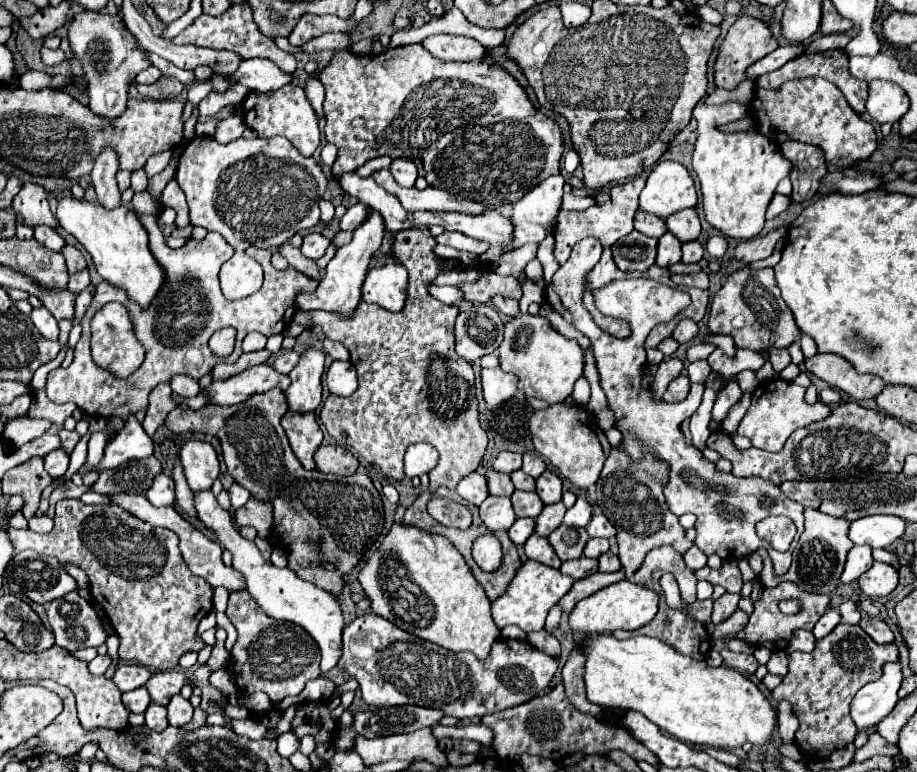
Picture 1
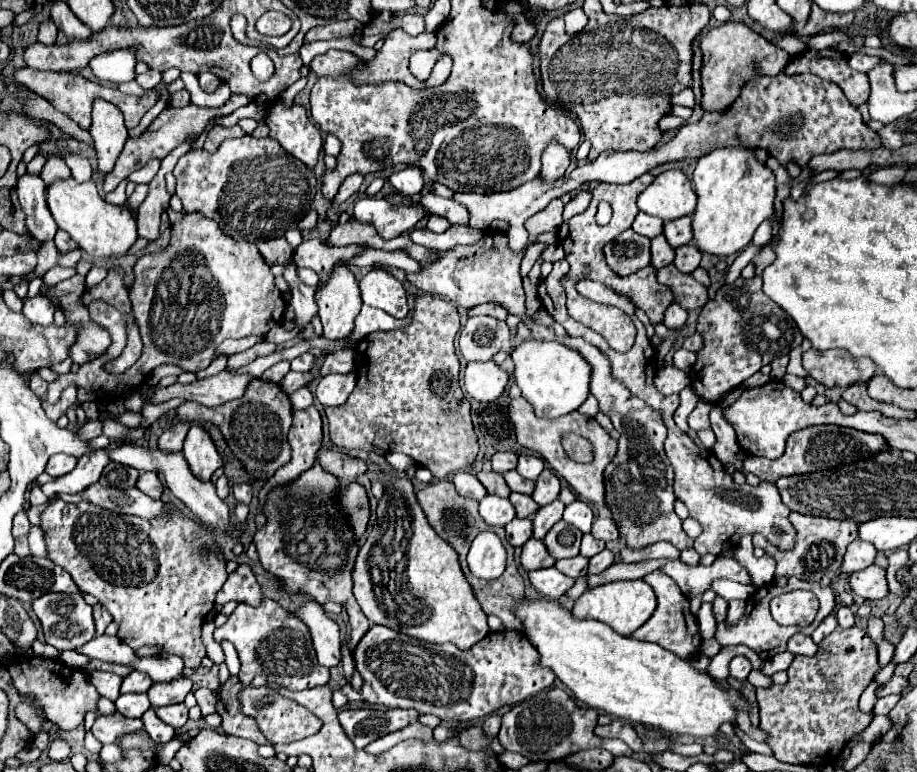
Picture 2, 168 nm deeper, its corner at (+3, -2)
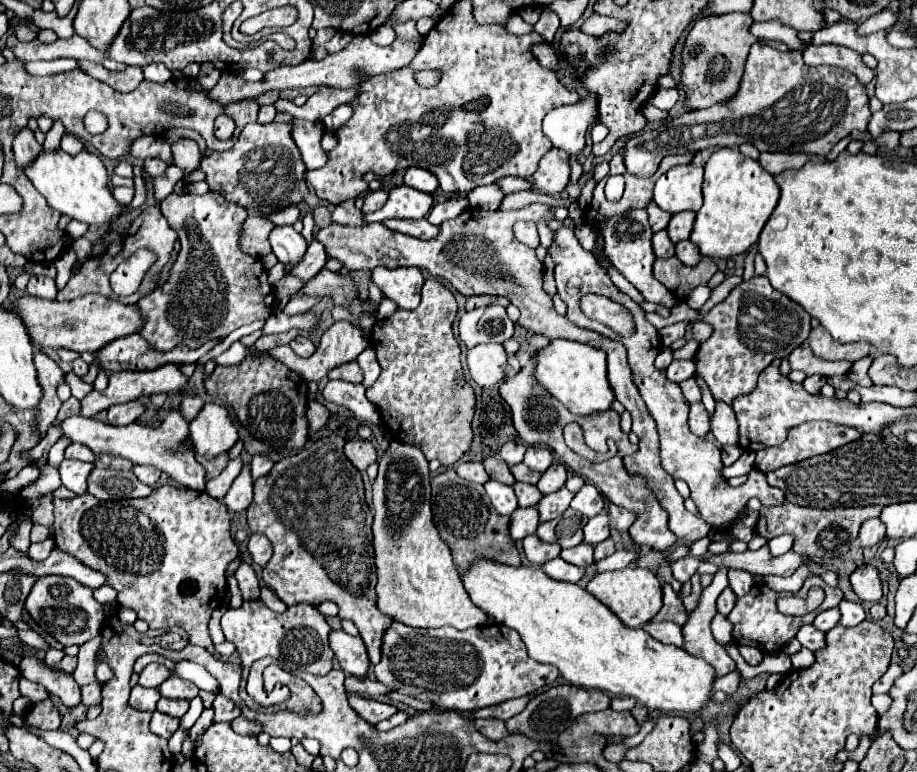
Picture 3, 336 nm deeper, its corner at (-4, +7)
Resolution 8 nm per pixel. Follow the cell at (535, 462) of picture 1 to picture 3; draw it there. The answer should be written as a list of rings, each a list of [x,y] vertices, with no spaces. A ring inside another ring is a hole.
[[[529,445],[523,459],[523,463],[537,473],[543,473],[551,465],[551,461],[553,461],[553,453],[547,447],[539,447],[539,445]]]

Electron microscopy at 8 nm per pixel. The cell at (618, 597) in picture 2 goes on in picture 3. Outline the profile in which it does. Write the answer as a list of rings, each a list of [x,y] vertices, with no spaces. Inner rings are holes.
[[[625,567],[619,571],[599,573],[589,581],[587,591],[593,597],[597,597],[603,605],[607,605],[629,627],[639,627],[639,625],[649,623],[663,607],[663,593],[661,593],[659,577],[653,571],[641,569],[641,567]]]

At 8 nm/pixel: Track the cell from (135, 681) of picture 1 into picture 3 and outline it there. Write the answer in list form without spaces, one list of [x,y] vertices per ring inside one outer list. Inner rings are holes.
[[[149,663],[139,675],[139,685],[141,687],[159,687],[169,675],[171,675],[171,671],[165,665]]]

